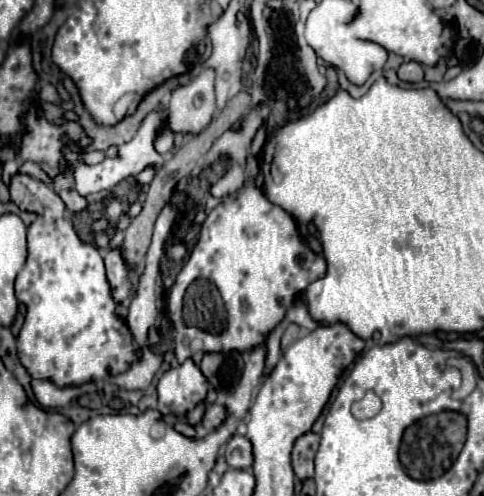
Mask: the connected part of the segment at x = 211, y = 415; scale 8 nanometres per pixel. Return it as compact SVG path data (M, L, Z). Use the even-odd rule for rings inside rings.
M213 403L207 407L203 419L201 419L201 425L207 429L207 431L213 431L215 427L219 427L219 423L223 423L225 419L225 411L223 411L223 405L219 403Z

